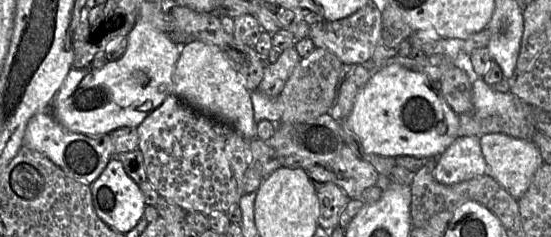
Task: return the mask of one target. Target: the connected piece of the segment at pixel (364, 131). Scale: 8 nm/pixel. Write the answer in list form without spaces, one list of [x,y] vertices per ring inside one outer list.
[[[395,58],[392,63],[372,72],[368,83],[359,90],[351,113],[344,120],[345,124],[368,153],[391,157],[437,158],[458,138],[459,115],[450,108],[427,75],[401,66],[395,62]]]

